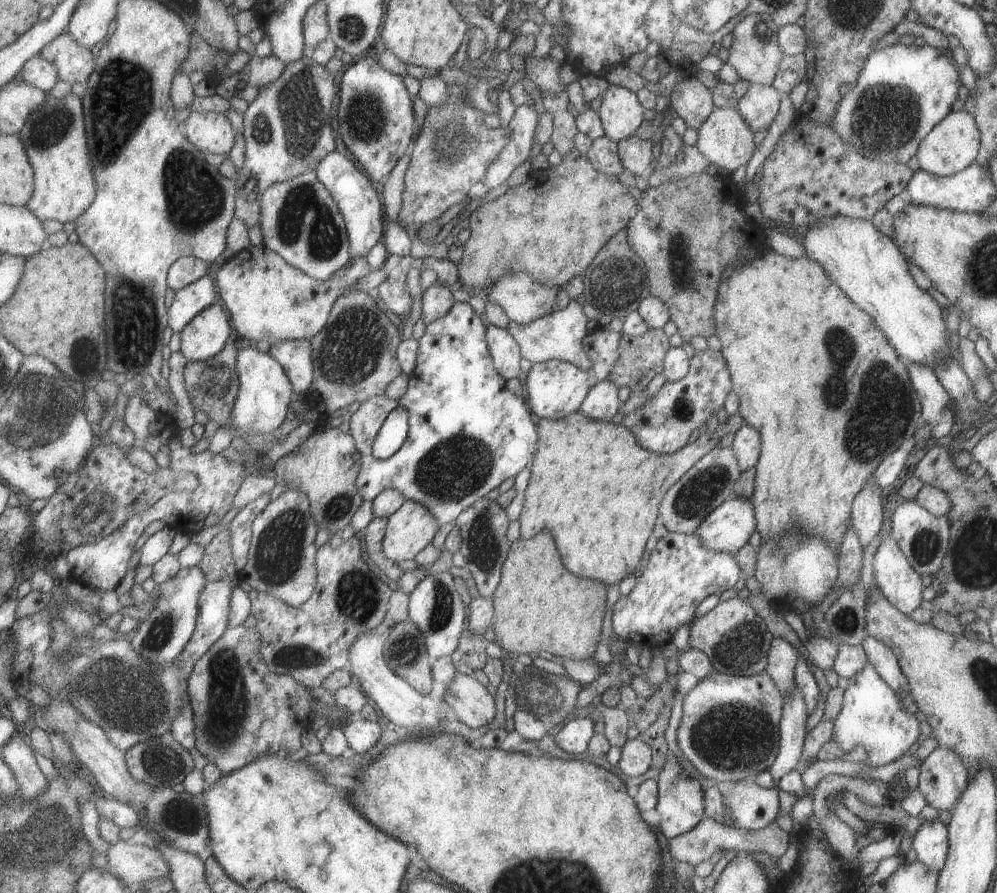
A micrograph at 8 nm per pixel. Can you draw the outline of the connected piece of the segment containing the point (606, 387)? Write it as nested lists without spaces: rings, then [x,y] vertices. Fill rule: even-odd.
[[[602,381],[590,391],[588,400],[581,410],[586,412],[592,420],[606,420],[610,422],[620,410],[622,403],[618,398],[619,387],[613,381]]]

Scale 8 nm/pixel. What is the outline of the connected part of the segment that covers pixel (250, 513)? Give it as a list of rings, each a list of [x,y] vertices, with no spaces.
[[[266,493],[256,500],[248,503],[230,523],[232,530],[232,546],[234,546],[235,561],[243,571],[250,562],[250,551],[254,542],[254,525],[256,519],[266,512],[272,504],[272,494]]]

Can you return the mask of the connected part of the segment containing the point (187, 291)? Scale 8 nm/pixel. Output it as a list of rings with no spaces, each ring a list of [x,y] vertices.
[[[209,275],[179,290],[170,307],[170,327],[182,333],[202,311],[213,307],[220,296],[216,282]]]

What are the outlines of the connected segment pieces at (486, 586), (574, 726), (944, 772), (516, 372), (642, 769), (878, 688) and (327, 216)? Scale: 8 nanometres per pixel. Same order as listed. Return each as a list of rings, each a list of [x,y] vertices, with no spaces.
[[[484,497],[462,512],[456,522],[462,529],[463,556],[469,561],[469,569],[476,580],[480,594],[496,600],[498,588],[502,584],[503,570],[513,546],[508,538],[512,520],[507,509],[498,500],[492,501]]]
[[[574,716],[557,734],[556,744],[567,750],[570,757],[590,750],[590,739],[594,736],[595,720],[590,717]]]
[[[938,746],[923,760],[920,770],[919,789],[927,804],[950,812],[968,788],[970,774],[962,758],[954,750]]]
[[[489,325],[488,340],[502,376],[506,376],[508,380],[518,378],[522,374],[522,360],[525,356],[514,334],[498,325]]]
[[[639,738],[628,739],[622,748],[619,769],[629,777],[642,776],[652,764],[652,747]]]
[[[866,660],[866,666],[849,678],[842,710],[834,721],[832,741],[844,753],[862,746],[868,754],[864,764],[876,768],[898,760],[907,750],[915,748],[921,734],[920,723],[915,714],[902,710],[900,698],[876,672],[874,665]]]
[[[310,171],[292,180],[270,187],[264,195],[260,222],[264,243],[322,281],[332,278],[352,262],[353,249],[347,218],[334,198],[334,192],[320,180],[318,171]]]

